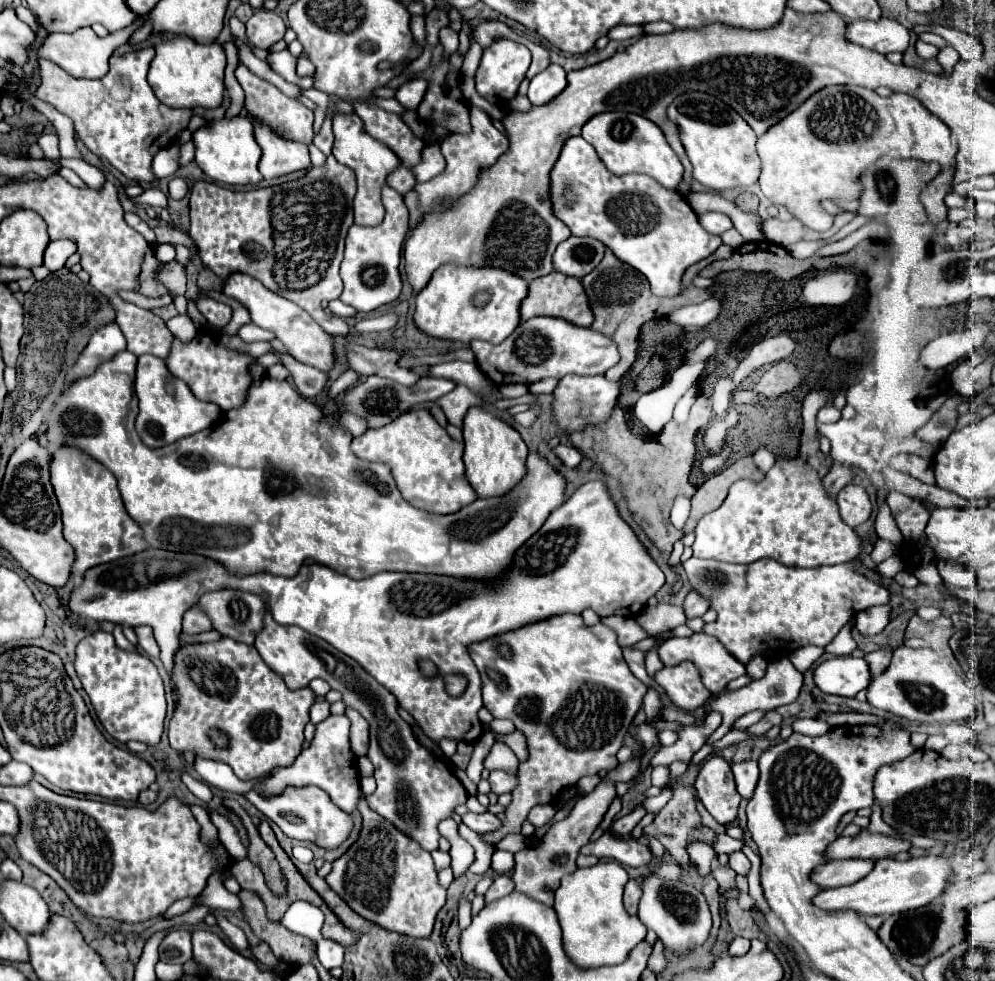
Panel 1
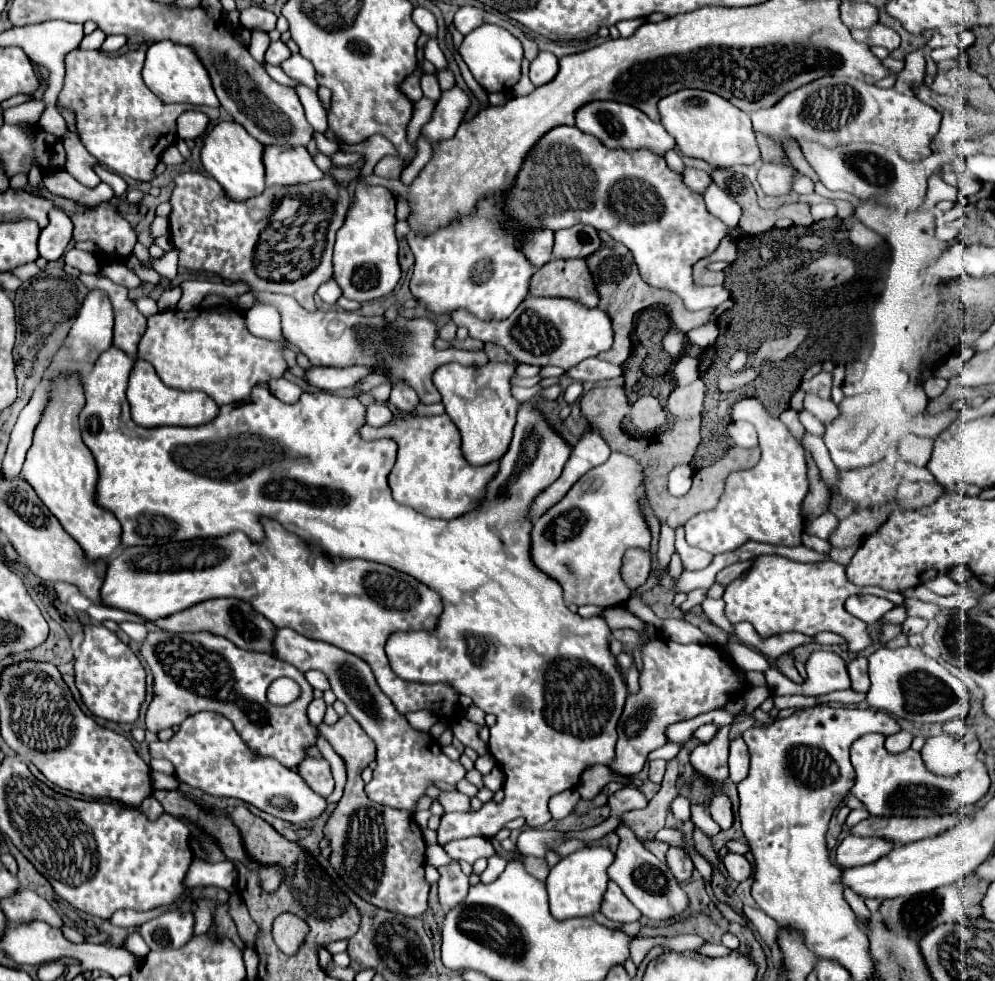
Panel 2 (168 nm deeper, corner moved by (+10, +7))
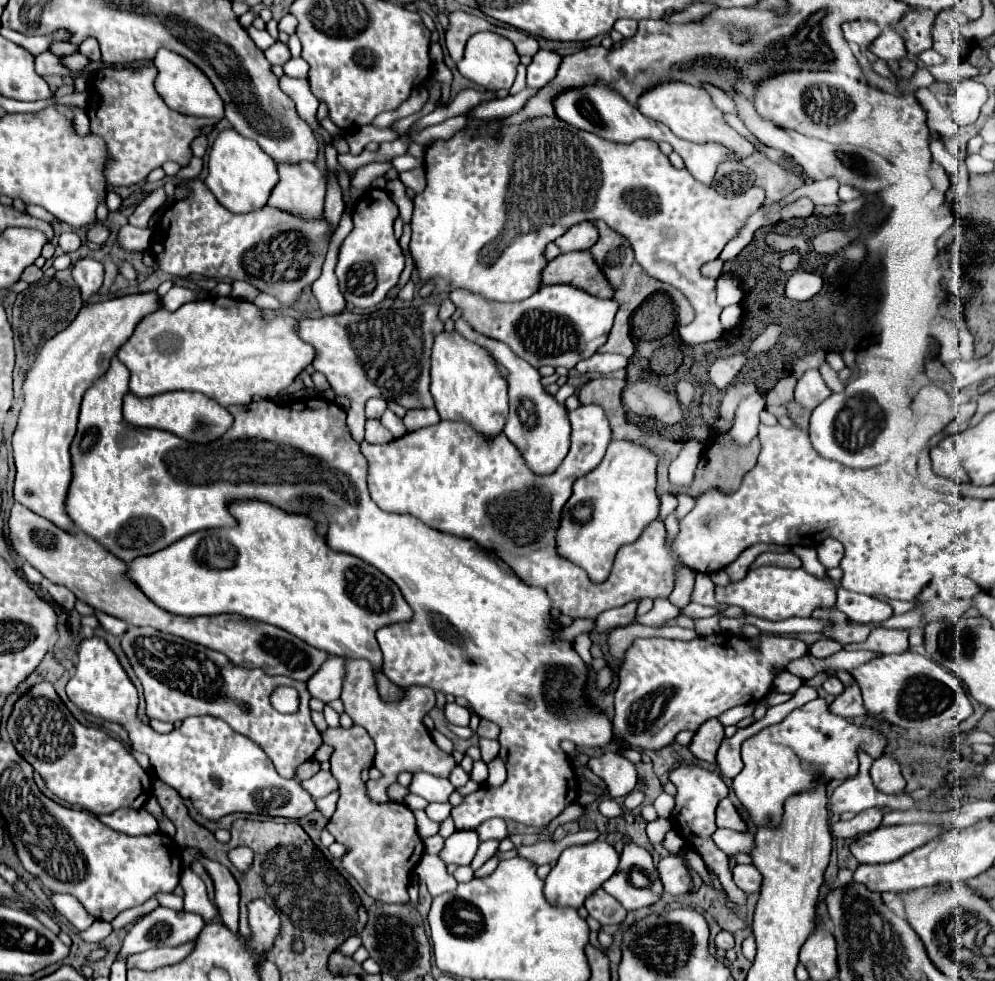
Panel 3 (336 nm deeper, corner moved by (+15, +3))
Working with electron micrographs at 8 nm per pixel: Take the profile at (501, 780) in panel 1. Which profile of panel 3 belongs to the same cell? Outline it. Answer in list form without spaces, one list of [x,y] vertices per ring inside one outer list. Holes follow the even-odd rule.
[[[482,760],[474,762],[474,768],[470,772],[470,780],[478,782],[478,784],[484,784],[486,778],[488,778],[488,766],[486,766],[486,762],[482,762]]]

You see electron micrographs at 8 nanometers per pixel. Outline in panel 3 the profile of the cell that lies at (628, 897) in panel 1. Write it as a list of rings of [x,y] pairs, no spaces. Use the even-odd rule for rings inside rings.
[[[598,888],[596,892],[592,892],[588,896],[588,900],[584,902],[588,914],[598,920],[600,924],[620,924],[626,916],[626,910],[610,896],[606,894],[602,888]]]

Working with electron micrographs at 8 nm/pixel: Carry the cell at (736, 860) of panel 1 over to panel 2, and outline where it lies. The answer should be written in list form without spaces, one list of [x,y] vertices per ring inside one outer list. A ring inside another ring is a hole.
[[[729,852],[723,856],[723,866],[735,882],[741,882],[751,874],[751,864],[747,862],[747,858],[741,854],[735,854],[735,852]]]

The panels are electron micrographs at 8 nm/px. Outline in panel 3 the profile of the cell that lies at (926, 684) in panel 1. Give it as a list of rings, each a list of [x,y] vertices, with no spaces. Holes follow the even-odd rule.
[[[910,650],[860,664],[852,670],[852,676],[860,686],[866,710],[870,714],[884,716],[884,720],[900,728],[924,728],[928,724],[934,726],[938,720],[944,722],[950,718],[962,722],[974,712],[960,680],[952,672]]]

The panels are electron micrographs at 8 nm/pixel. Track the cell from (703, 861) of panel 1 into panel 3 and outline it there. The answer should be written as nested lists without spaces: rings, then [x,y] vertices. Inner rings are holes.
[[[682,854],[664,856],[658,862],[658,872],[660,872],[660,880],[664,884],[664,892],[666,894],[684,896],[684,894],[688,894],[694,888],[688,864],[686,864]]]

